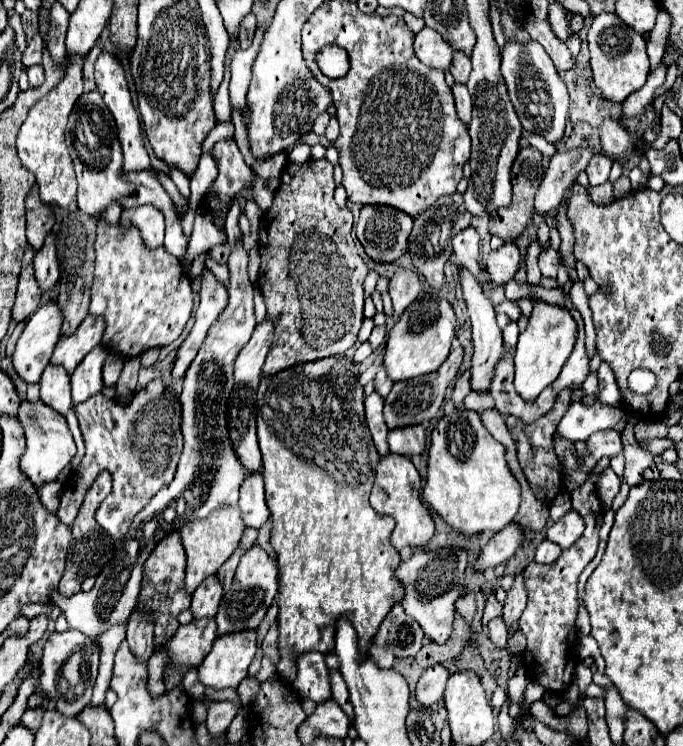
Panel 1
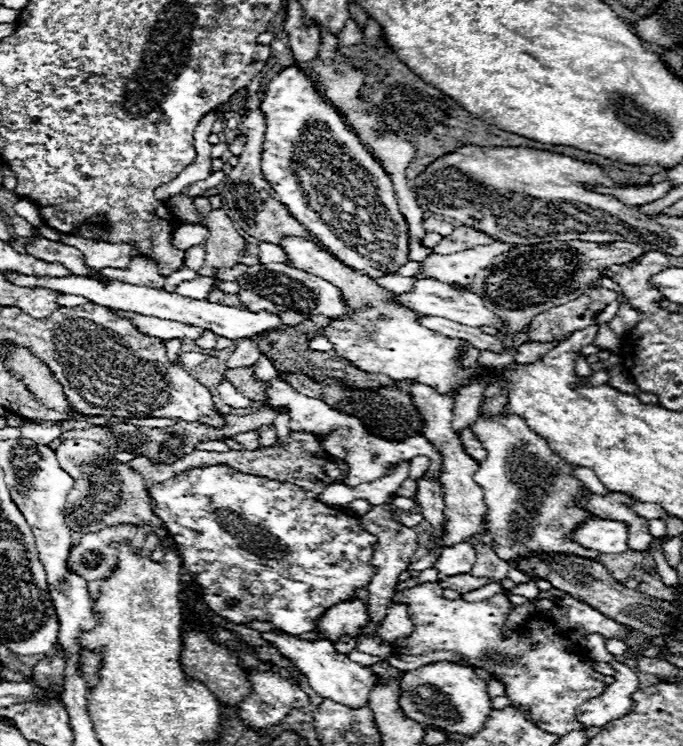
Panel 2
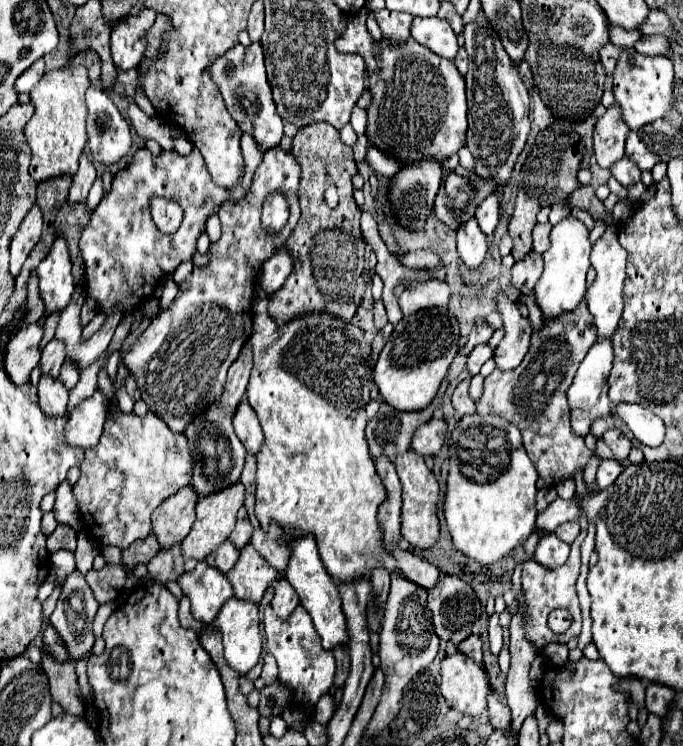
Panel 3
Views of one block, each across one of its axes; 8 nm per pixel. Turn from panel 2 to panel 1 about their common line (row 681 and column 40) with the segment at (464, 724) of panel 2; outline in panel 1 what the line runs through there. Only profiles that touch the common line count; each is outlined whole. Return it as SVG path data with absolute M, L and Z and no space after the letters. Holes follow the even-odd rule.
M24 400L20 404L20 412L18 412L18 420L26 432L26 452L20 460L20 468L24 470L24 474L36 484L42 486L44 482L52 482L56 480L56 476L70 464L70 460L76 454L76 444L72 438L72 432L68 428L68 422L62 414L58 414L56 410L48 408L44 402L28 402Z

